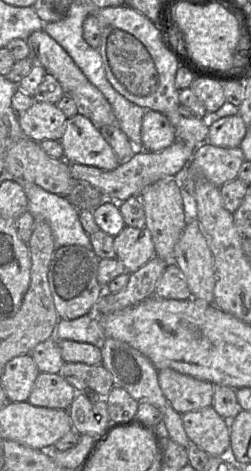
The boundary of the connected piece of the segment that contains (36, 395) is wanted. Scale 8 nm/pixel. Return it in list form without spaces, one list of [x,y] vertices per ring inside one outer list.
[[[40,372],[27,401],[37,407],[67,410],[76,393],[59,373]]]

